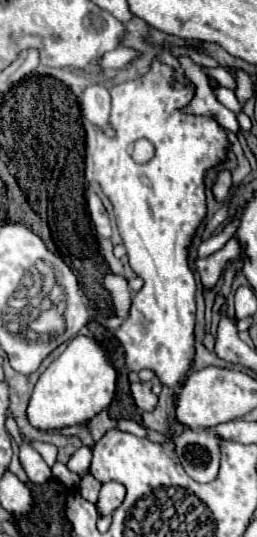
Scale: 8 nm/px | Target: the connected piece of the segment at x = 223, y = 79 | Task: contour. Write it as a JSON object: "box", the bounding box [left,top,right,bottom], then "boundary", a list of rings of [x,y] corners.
{"box":[204,66,234,90],"boundary":[[[218,66],[218,68],[204,68],[204,72],[206,72],[210,78],[214,78],[218,84],[234,90],[234,78],[232,78],[224,68],[220,68],[220,66]]]}

